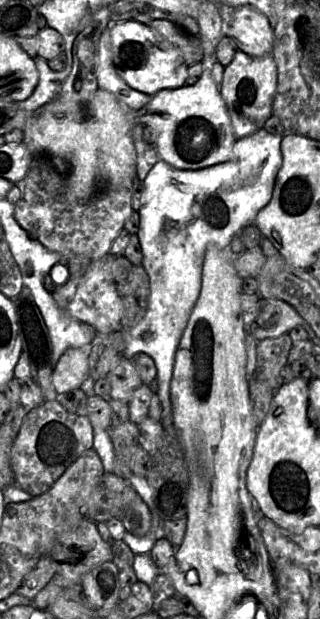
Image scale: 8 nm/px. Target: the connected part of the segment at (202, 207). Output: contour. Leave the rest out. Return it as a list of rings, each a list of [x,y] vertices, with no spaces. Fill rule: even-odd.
[[[259,128],[254,134],[237,139],[233,156],[229,161],[198,170],[178,170],[159,160],[144,180],[142,206],[139,210],[138,238],[143,251],[142,265],[150,280],[150,297],[146,315],[132,329],[122,330],[124,348],[122,357],[132,359],[139,353],[151,356],[157,368],[156,389],[161,405],[161,423],[170,430],[172,408],[170,382],[173,374],[175,354],[190,314],[198,300],[202,284],[204,256],[209,245],[224,250],[243,226],[254,222],[259,211],[271,200],[277,173],[282,165],[282,136]]]

